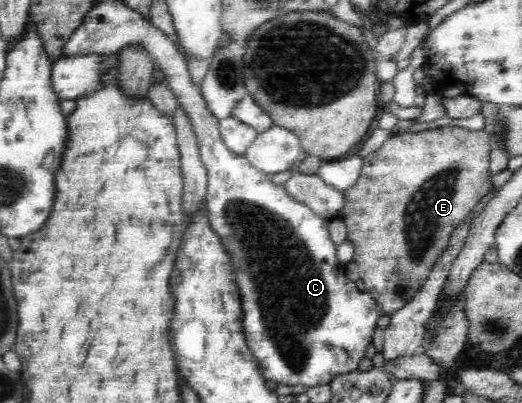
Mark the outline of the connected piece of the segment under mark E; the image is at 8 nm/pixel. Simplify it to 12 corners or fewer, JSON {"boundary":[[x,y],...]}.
{"boundary":[[487,131],[390,137],[344,190],[390,316],[493,187]]}

